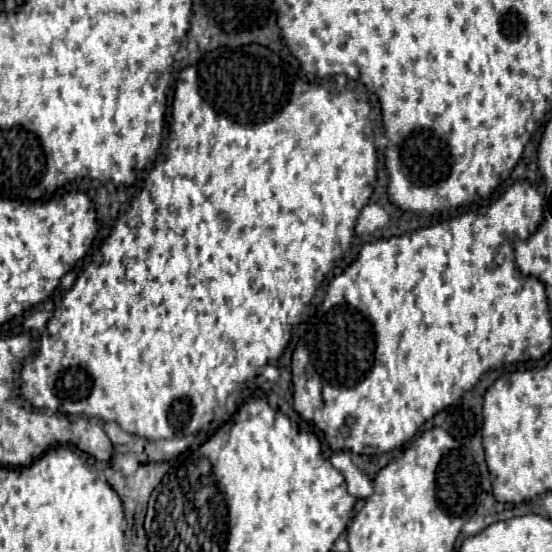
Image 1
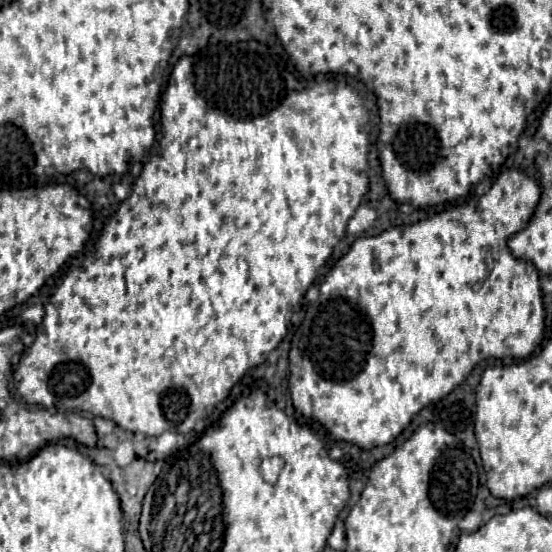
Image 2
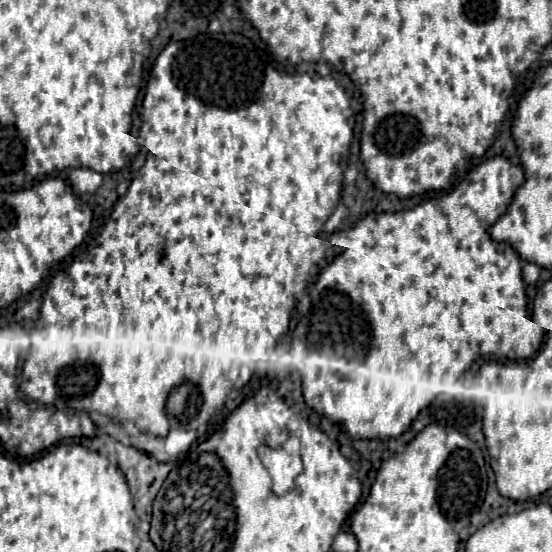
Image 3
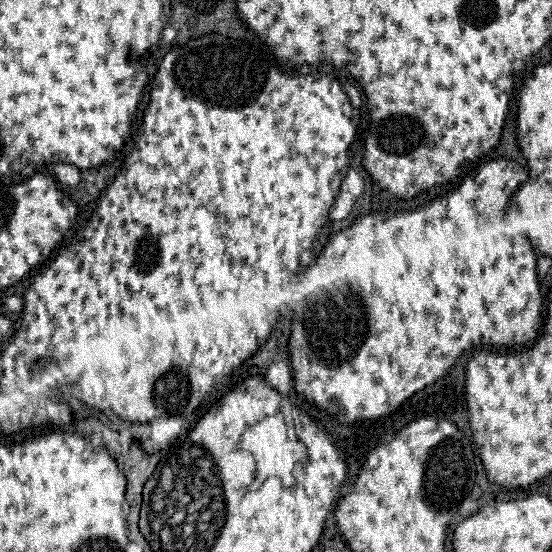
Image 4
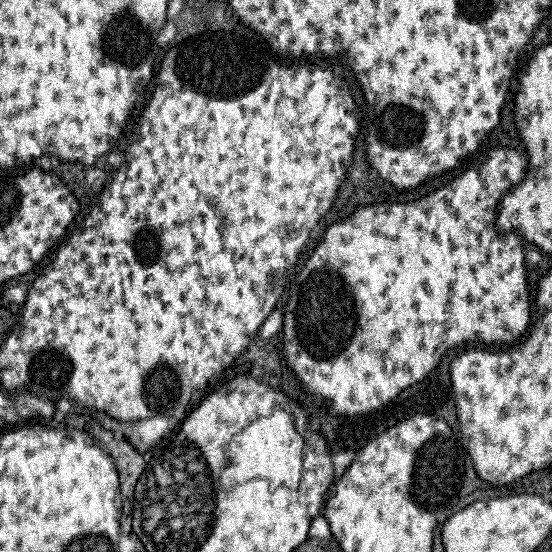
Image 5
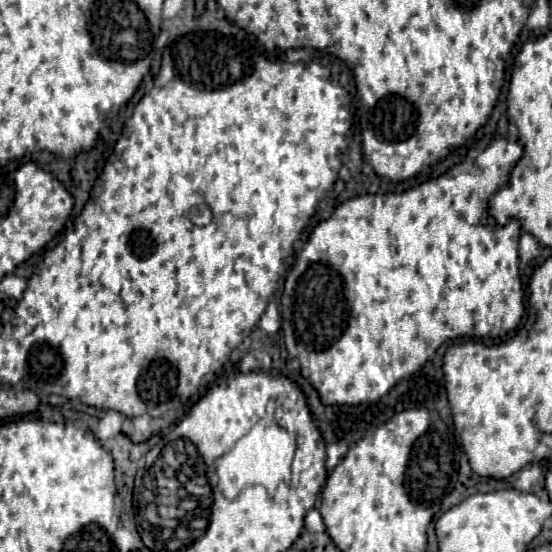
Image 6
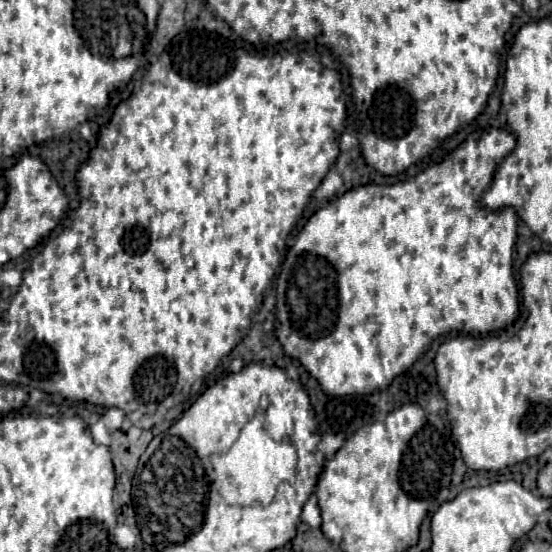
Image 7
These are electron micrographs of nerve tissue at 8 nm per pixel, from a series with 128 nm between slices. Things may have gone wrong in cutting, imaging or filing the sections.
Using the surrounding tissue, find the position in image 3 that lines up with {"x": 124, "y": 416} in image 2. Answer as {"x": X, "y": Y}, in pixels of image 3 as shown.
{"x": 137, "y": 420}

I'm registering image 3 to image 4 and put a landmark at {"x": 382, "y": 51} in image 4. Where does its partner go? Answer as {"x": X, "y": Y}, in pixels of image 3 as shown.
{"x": 375, "y": 45}

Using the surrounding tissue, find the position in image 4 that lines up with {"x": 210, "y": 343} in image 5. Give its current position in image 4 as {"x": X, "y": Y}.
{"x": 215, "y": 340}

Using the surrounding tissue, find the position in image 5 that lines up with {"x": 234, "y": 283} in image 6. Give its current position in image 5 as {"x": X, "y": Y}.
{"x": 234, "y": 283}

